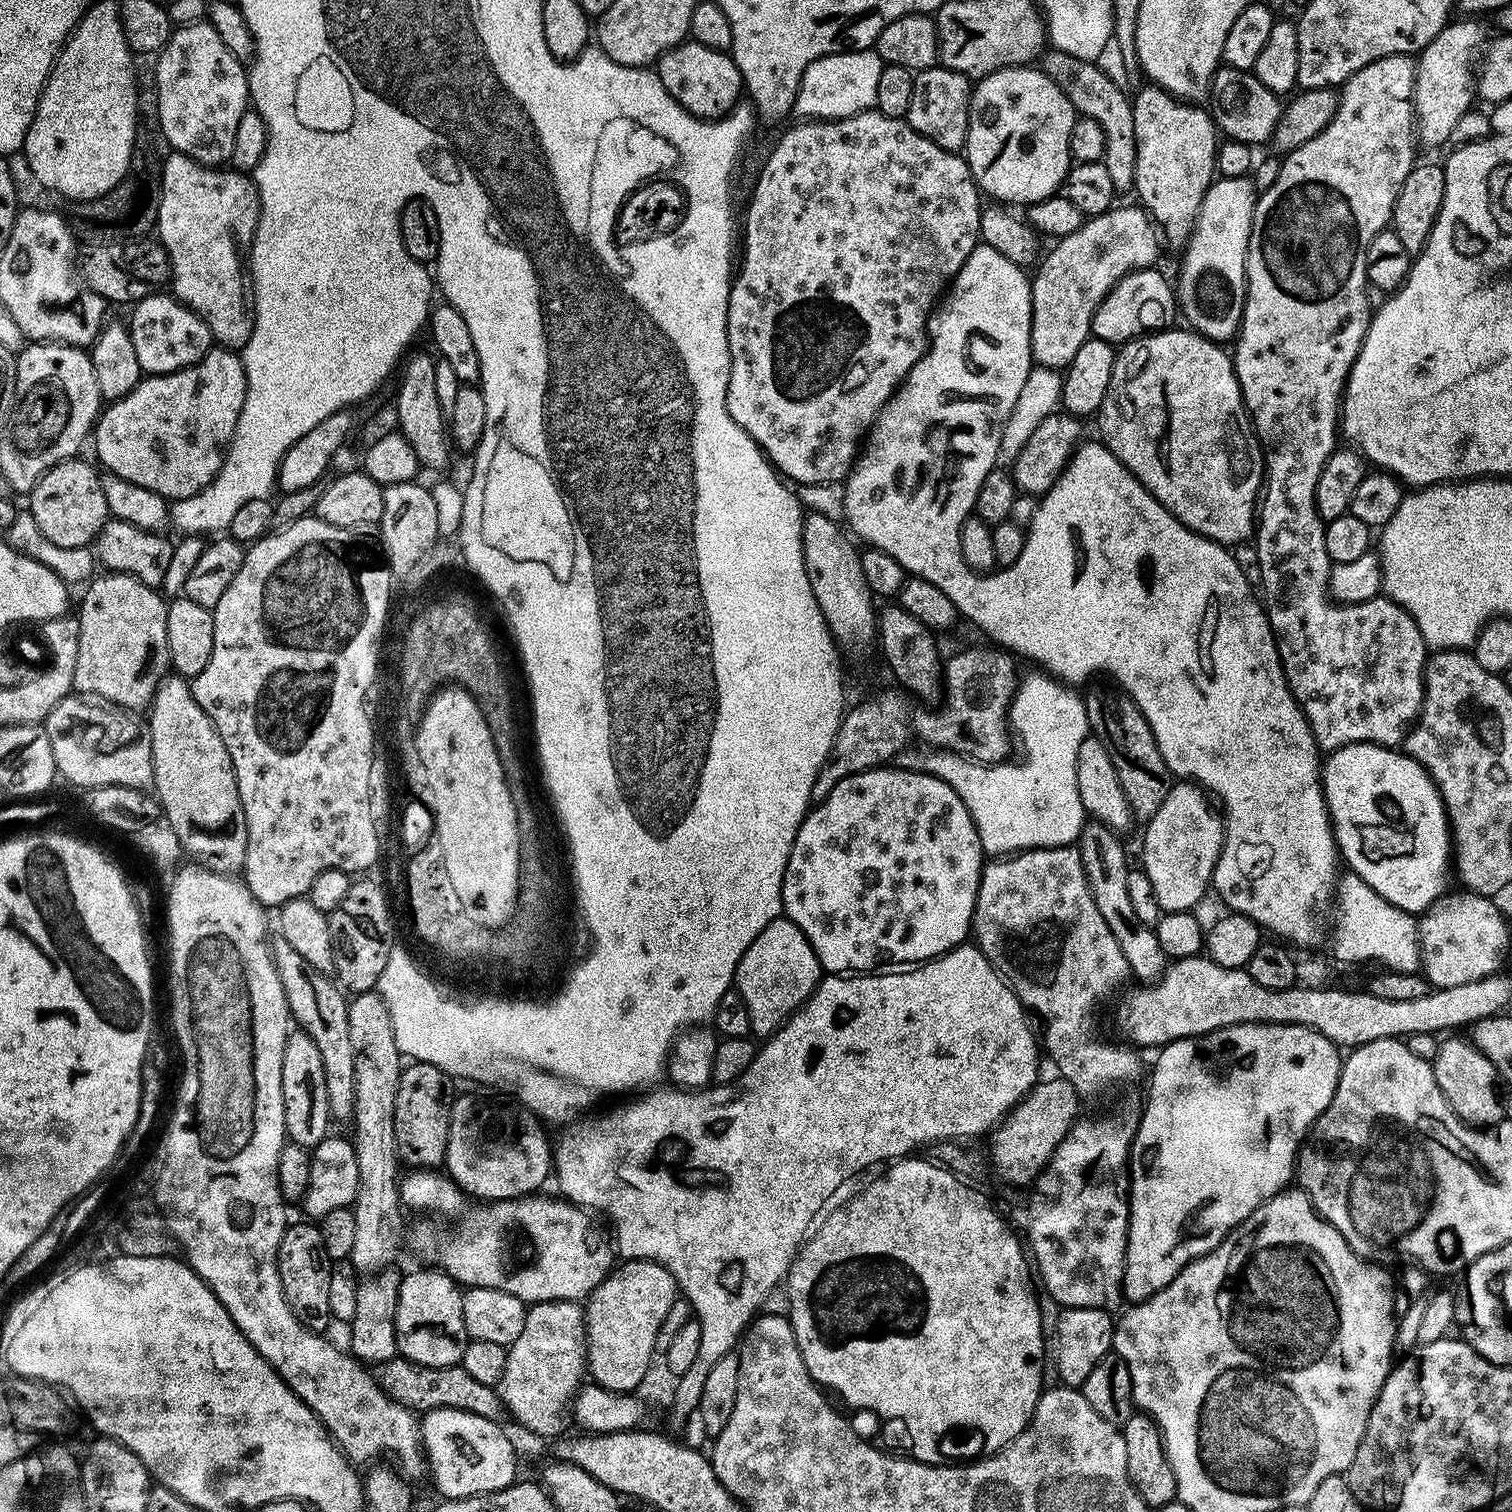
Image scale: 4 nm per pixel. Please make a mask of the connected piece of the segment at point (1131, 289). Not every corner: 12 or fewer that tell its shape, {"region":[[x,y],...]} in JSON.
{"region":[[1139,268],[1096,308],[1092,336],[1113,346],[1173,327],[1176,293]]}

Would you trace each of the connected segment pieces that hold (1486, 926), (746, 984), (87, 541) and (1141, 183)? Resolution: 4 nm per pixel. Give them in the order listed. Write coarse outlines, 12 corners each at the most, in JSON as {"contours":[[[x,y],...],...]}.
{"contours":[[[1445,893],[1417,919],[1435,989],[1501,969],[1510,942],[1496,902]],[[793,920],[750,942],[734,991],[767,1038],[811,996],[820,960]],[[91,459],[36,481],[30,511],[57,546],[89,547],[110,516]],[[1155,86],[1132,100],[1134,192],[1176,250],[1216,172],[1218,128]]]}

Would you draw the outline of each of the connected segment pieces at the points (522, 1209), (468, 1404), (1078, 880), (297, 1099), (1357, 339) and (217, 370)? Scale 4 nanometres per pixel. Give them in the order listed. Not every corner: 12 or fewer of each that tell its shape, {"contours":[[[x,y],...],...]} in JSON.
{"contours":[[[533,1194],[412,1248],[465,1289],[583,1301],[613,1245],[581,1205]],[[403,1358],[377,1363],[380,1389],[423,1414],[457,1408],[503,1421],[493,1385],[459,1366]],[[1075,847],[985,863],[970,932],[1081,1097],[1144,1068],[1096,1033],[1129,979]],[[289,1031],[284,1131],[311,1150],[328,1139],[326,1074],[314,1042]],[[1416,60],[1259,193],[1232,369],[1268,624],[1317,749],[1403,745],[1430,649],[1328,595],[1316,510],[1417,163]],[[243,359],[145,375],[94,425],[95,459],[169,502],[222,470]]]}

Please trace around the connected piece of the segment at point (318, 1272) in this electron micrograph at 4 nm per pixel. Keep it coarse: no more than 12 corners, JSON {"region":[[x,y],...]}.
{"region":[[289,1223],[282,1290],[307,1328],[324,1330],[334,1264],[315,1223]]}

